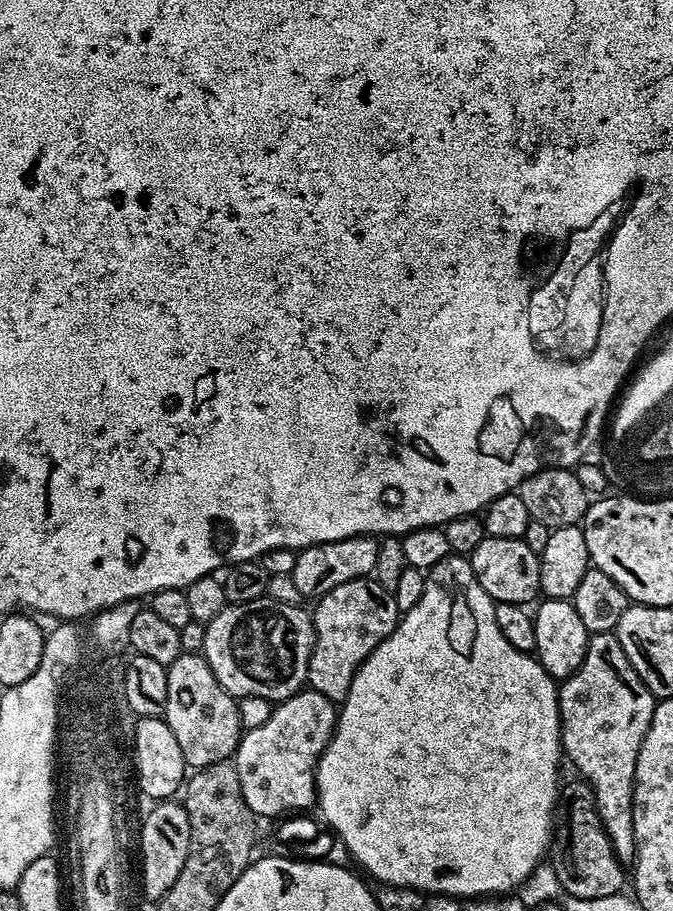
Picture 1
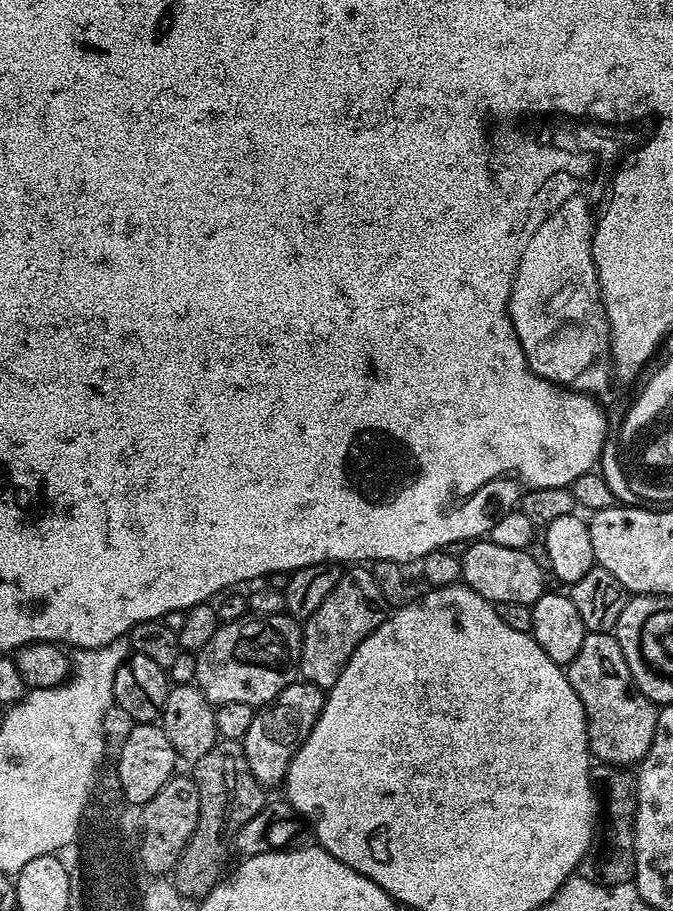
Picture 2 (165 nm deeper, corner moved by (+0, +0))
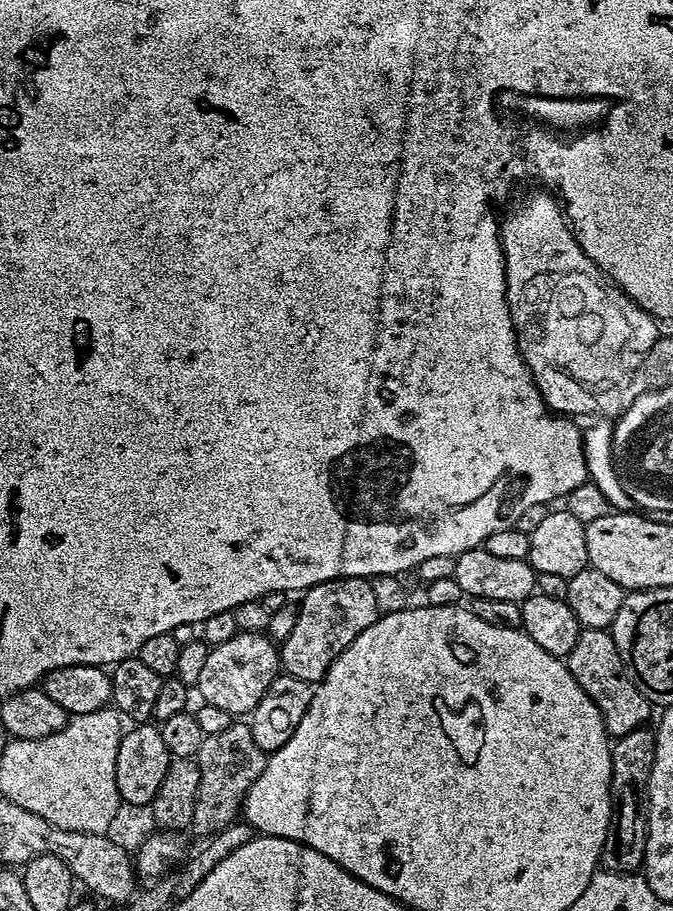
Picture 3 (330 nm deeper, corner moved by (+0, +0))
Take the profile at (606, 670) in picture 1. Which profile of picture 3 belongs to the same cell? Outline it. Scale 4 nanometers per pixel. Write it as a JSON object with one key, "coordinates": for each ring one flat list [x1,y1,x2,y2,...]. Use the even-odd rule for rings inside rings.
{"coordinates":[[602,628,583,629,578,642,574,642,574,650,570,650,566,657,566,663,578,686,582,686,594,706,598,706,609,737,625,736,635,728,645,727,649,723,648,719,654,712,653,705,648,703,648,699,633,682,628,668,622,662,611,631]]}

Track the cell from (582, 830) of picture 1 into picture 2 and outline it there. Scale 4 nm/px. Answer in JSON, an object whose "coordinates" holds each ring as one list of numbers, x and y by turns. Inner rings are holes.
{"coordinates":[[593,763,592,782,597,793,608,799,608,817,604,829,595,833,588,852,582,858,578,872,592,884,618,886,633,883,636,875,636,778,627,767]]}

